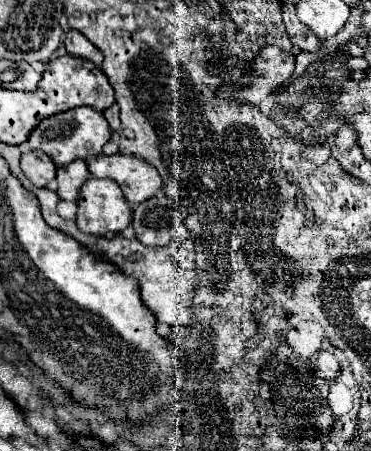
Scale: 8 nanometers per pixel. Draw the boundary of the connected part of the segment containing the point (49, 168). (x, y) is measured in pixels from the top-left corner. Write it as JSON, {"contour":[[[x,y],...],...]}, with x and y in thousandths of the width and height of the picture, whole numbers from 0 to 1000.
{"contour":[[[70,335],[59,344],[54,370],[97,415],[124,415],[124,406],[151,392],[151,370],[140,353],[113,335]]]}

